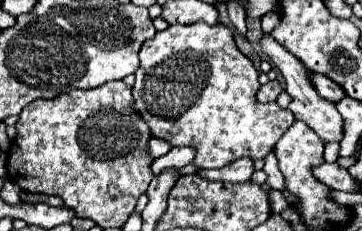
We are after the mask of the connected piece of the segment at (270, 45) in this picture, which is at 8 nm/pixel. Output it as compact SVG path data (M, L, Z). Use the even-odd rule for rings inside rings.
M263 35L261 47L263 47L263 51L271 57L273 65L281 71L281 75L283 75L283 79L285 79L285 91L287 91L289 97L291 97L289 111L295 115L295 119L297 119L297 121L303 121L307 127L311 127L325 143L327 143L327 141L341 141L341 139L343 139L343 119L341 119L339 111L335 109L335 103L331 103L331 101L319 97L319 93L315 91L315 87L313 87L311 81L307 79L307 69L305 69L305 65L303 65L297 57L289 55L289 51L285 51L271 35Z

